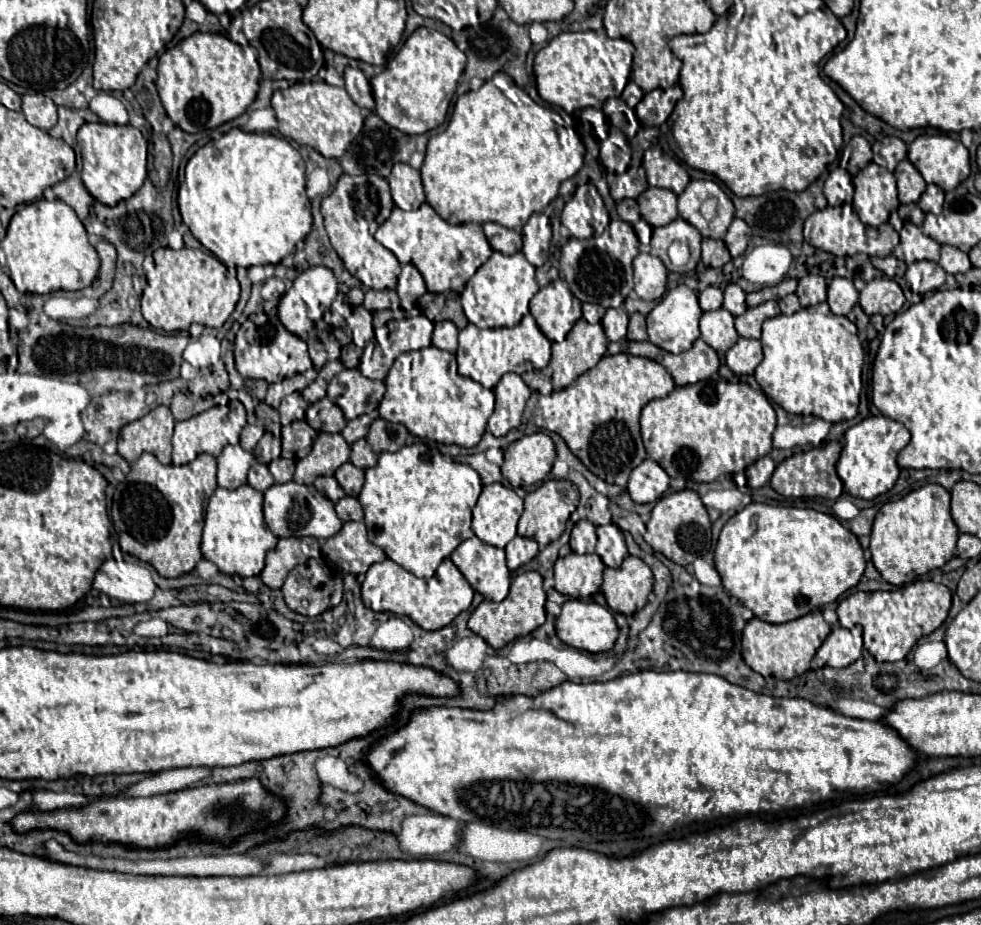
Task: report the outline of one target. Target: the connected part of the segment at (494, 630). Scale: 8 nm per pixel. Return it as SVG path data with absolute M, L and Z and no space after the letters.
M529 570L519 574L513 584L511 592L503 602L493 602L493 600L483 600L471 614L467 626L479 634L487 644L491 644L495 650L503 648L505 644L523 638L531 634L535 628L539 628L545 622L545 590L543 590L543 578L539 572Z

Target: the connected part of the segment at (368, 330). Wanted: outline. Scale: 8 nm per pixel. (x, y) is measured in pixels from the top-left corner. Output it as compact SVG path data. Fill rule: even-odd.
M362 305L352 306L353 312L346 319L345 326L351 329L353 343L360 348L364 348L374 337L373 315Z

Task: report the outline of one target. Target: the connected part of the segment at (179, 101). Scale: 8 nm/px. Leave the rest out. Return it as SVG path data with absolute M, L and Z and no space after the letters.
M195 32L177 46L165 50L157 66L157 91L167 116L185 132L217 128L237 116L255 100L261 76L256 51L240 46L227 36Z

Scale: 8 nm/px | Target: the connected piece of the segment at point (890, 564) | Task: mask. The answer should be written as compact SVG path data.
M925 484L897 502L887 502L879 510L873 522L869 550L883 580L901 586L949 562L955 556L957 538L959 528L949 512L949 492L941 484Z

